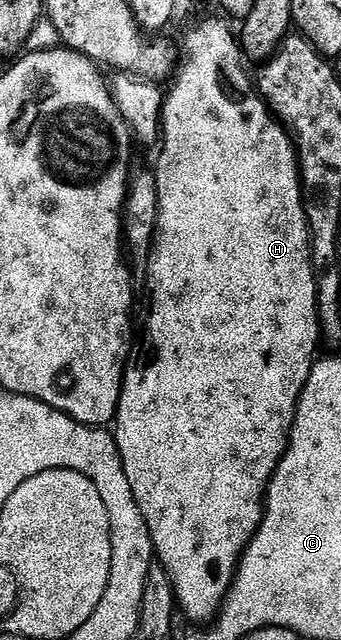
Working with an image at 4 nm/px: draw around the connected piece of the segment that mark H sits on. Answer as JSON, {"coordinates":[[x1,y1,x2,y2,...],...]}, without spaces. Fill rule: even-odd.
{"coordinates":[[209,18,206,22,201,22,198,26,193,26,186,32,185,39,179,42,179,65,176,67,175,77,172,79,172,82,174,81,173,87,167,90,163,98,161,107,161,134,163,137,159,142,161,155,157,158,157,166,155,165,157,199,159,200,159,216,157,217,157,233,155,235,157,247,149,254,149,315,145,318,145,327,142,330,140,327,139,330,139,349,135,354,136,361,125,367,125,379,121,385,121,399,115,419,117,451,121,454,121,463,125,469,127,480,131,484,131,492,137,502,139,512,143,512,143,520,147,520,147,528,151,532,151,540,153,541,154,555,160,556,166,567,174,568,173,566,178,566,179,569,186,570,193,577,179,578,177,576,173,578,173,596,177,600,180,613,185,613,193,621,193,624,212,623,221,612,221,606,229,594,229,586,233,583,233,577,237,574,237,563,241,561,241,554,255,536,255,532,261,523,261,516,265,512,265,492,269,488,269,481,273,478,275,468,281,463,281,457,284,456,285,450,289,447,289,433,293,430,293,417,297,414,297,402,301,399,301,393,307,384,307,376,311,376,311,368,318,357,317,342,322,341,321,324,317,321,317,285,313,275,311,235,309,233,309,222,305,219,305,199,301,197,301,168,297,157,297,148,293,144,293,139,289,136,289,131,273,117,273,111,269,109,268,104,257,93,250,71,249,74,245,71,246,63,243,61,238,39,235,37,234,31,233,34,229,31,228,24,230,25,230,23,225,22,220,22,217,18]]}

